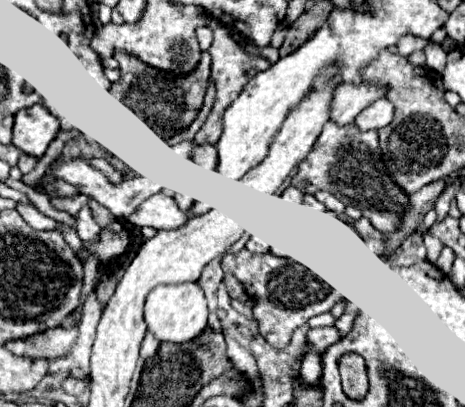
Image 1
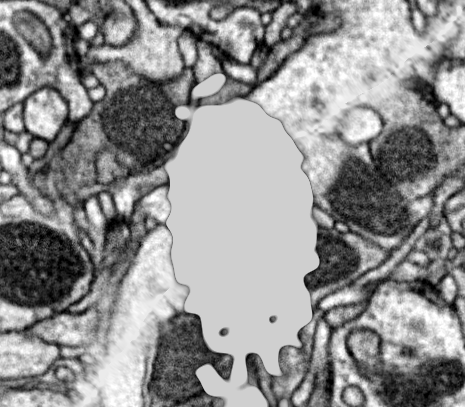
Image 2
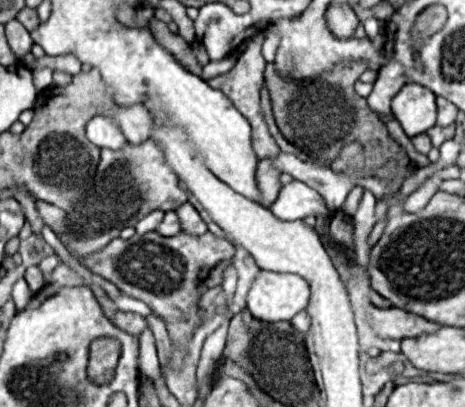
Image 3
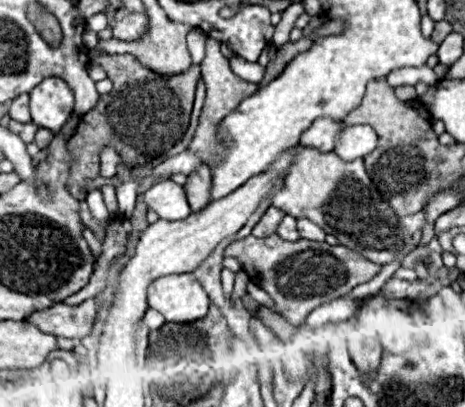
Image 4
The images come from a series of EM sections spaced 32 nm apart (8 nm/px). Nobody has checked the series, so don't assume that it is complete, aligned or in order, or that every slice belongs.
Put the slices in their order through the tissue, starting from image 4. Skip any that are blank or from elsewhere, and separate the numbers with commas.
4, 2, 3, 1

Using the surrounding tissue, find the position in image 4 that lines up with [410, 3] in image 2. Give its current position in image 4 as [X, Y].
[421, 9]

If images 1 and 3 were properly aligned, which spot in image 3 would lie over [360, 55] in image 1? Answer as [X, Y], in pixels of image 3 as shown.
[119, 74]

